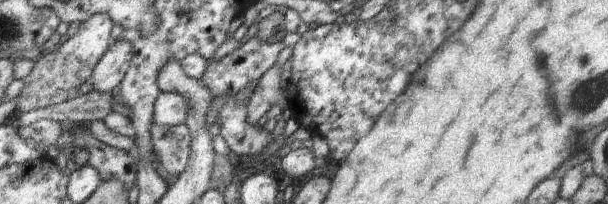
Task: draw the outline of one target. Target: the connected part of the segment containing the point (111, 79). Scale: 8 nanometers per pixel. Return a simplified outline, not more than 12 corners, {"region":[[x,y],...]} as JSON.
{"region":[[130,36],[112,41],[89,83],[110,94],[131,63]]}

